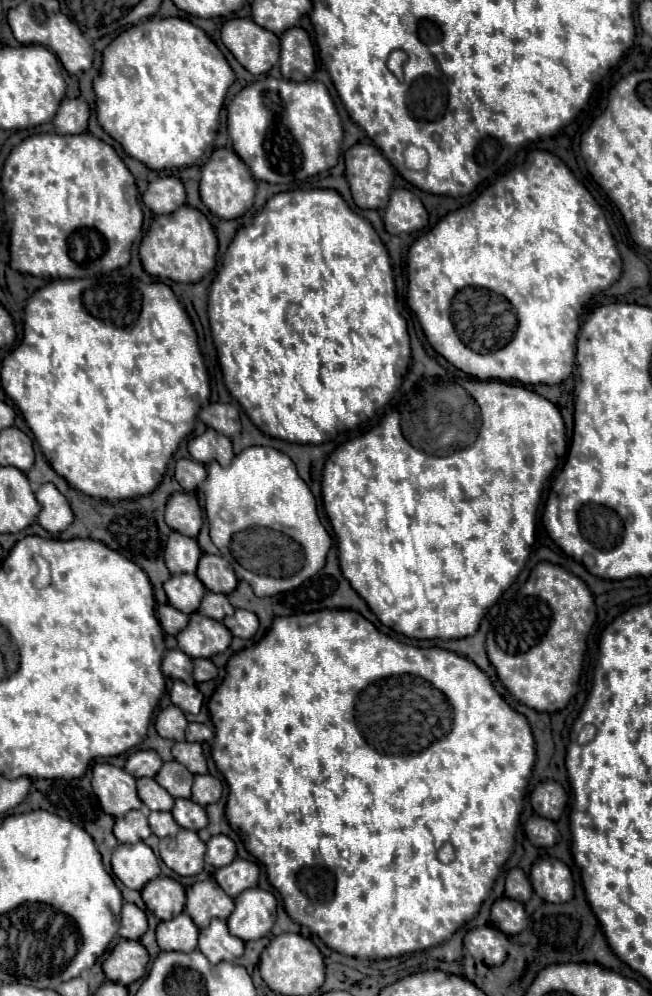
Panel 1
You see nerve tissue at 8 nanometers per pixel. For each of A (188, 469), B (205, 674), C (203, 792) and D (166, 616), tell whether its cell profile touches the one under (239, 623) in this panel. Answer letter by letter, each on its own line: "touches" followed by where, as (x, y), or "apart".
A: apart
B: apart
C: apart
D: apart

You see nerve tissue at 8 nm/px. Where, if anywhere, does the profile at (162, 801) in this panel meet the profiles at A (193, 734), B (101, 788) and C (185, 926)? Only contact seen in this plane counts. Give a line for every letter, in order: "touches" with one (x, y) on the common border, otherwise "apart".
A: apart
B: touches (138, 795)
C: apart

